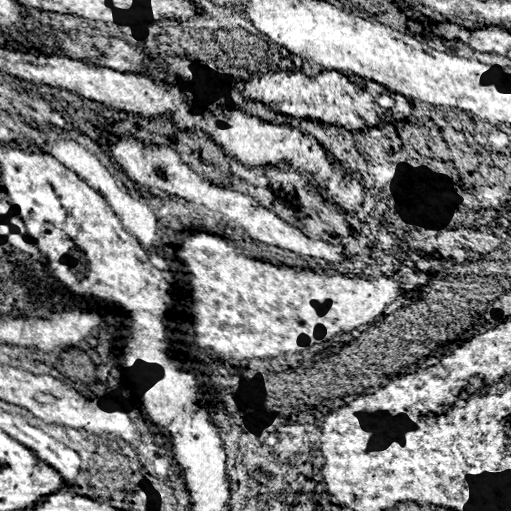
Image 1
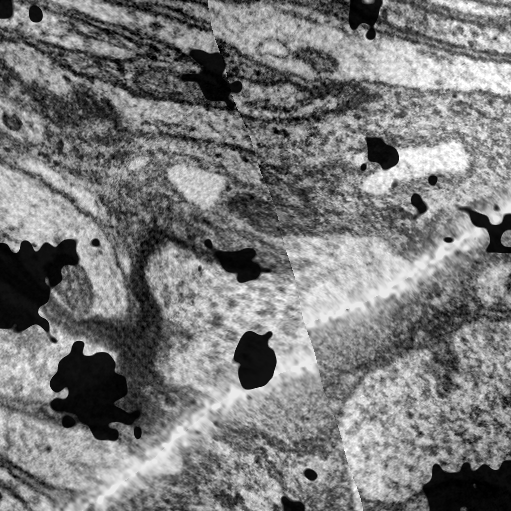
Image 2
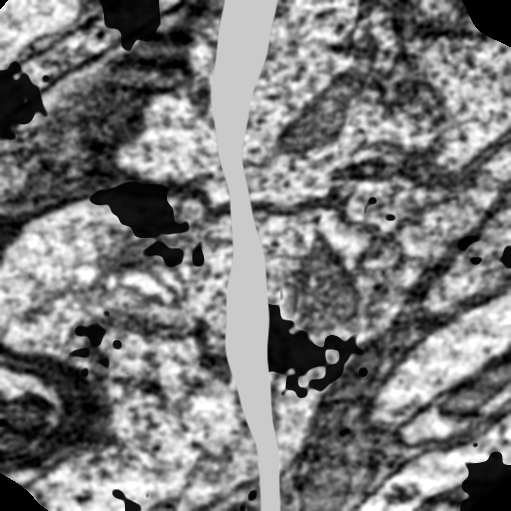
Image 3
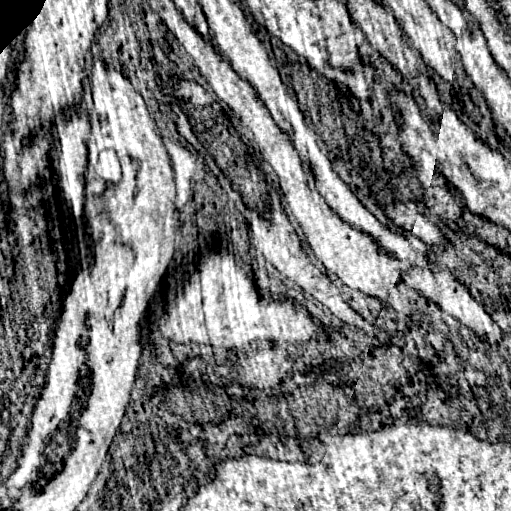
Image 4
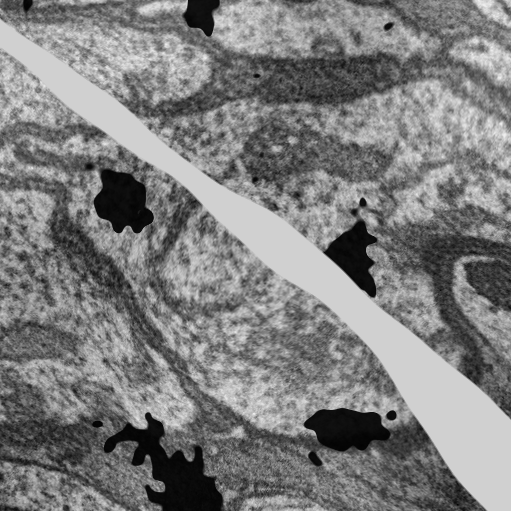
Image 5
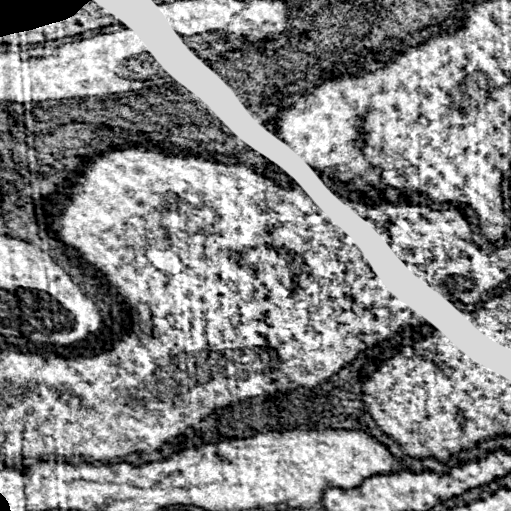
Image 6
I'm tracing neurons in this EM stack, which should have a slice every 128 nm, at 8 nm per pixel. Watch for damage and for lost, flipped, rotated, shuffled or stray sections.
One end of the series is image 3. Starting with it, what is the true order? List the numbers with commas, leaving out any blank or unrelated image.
3, 5, 6, 2, 1, 4

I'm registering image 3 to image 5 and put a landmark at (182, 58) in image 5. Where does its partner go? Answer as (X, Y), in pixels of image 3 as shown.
(466, 295)

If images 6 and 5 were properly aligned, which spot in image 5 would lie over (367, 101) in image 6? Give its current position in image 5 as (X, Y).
(94, 379)

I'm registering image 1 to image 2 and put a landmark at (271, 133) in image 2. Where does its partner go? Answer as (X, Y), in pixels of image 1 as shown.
(288, 136)

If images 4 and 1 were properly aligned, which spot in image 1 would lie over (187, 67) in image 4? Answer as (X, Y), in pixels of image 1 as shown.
(90, 111)

